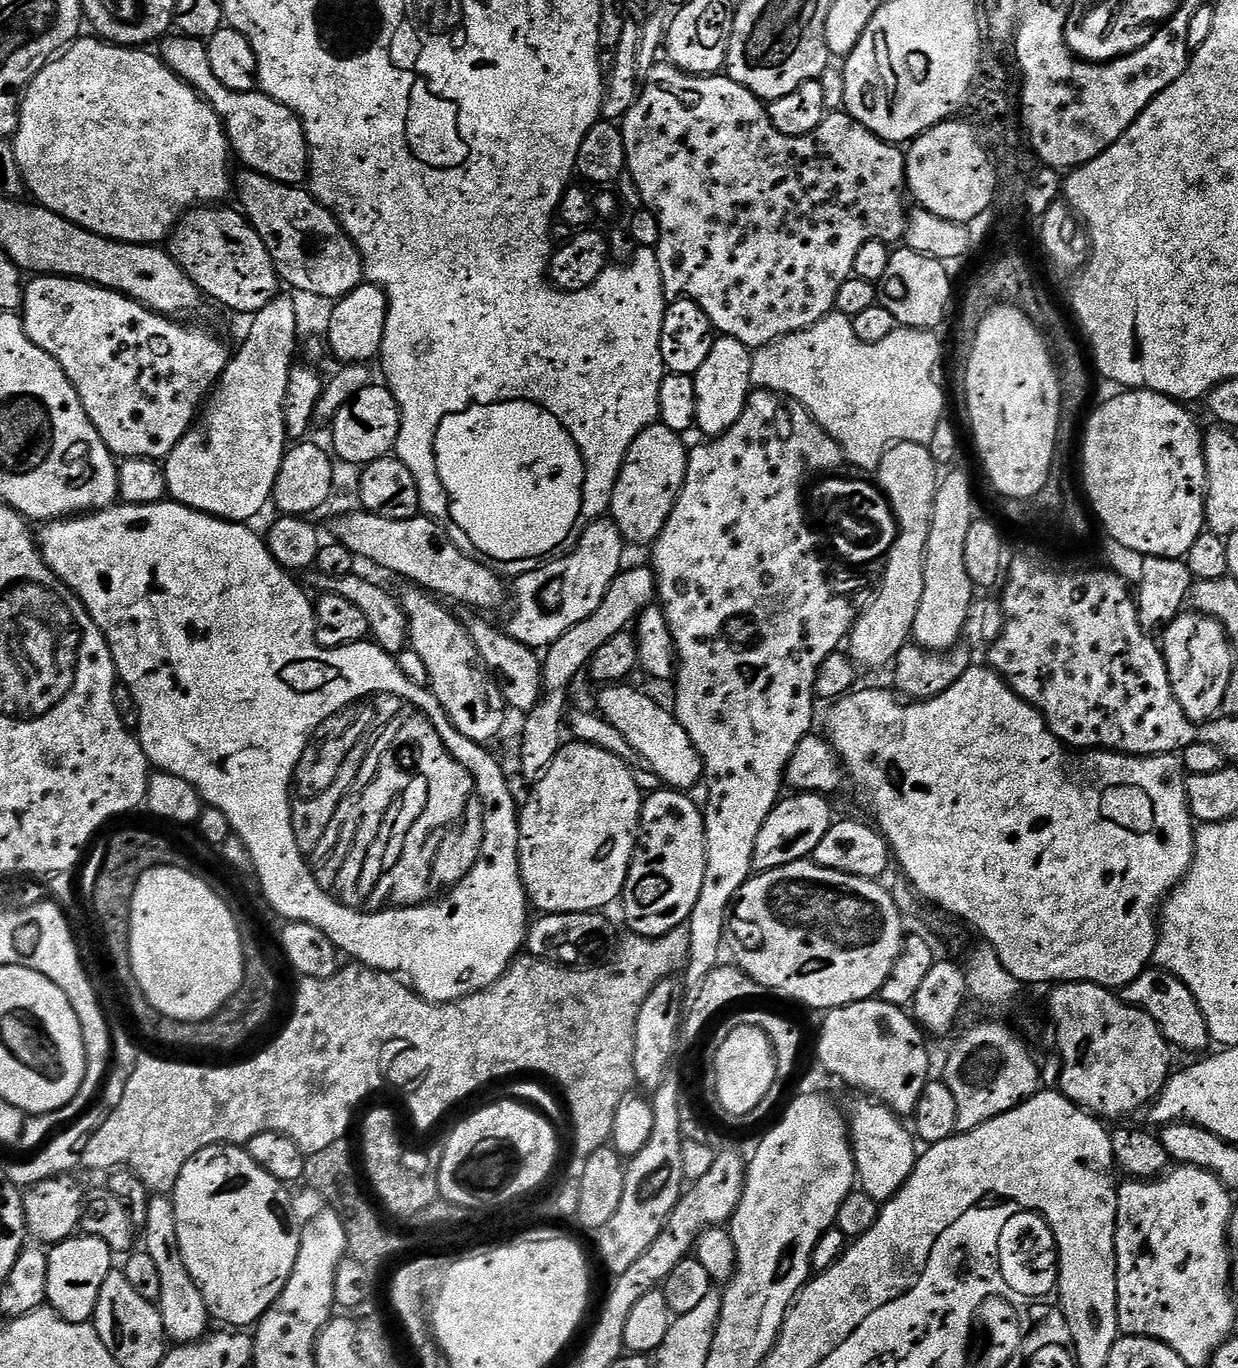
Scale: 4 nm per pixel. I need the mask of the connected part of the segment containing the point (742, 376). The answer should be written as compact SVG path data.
M729 336L713 339L710 354L706 354L706 362L698 366L694 377L696 382L696 428L705 432L705 437L721 436L738 418L742 418L748 397L753 391L752 383L752 353L747 348Z

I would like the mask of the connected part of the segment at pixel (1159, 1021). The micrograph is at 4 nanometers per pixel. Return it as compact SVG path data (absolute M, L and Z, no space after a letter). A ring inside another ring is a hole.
M1155 966L1149 967L1141 976L1134 978L1134 982L1130 982L1122 989L1122 1000L1125 1004L1142 1009L1162 1030L1162 1034L1173 1049L1200 1052L1196 1054L1209 1051L1208 1044L1213 1043L1213 1038L1206 1026L1204 1012L1198 1006L1194 994L1190 994L1187 986L1176 976L1171 976L1170 973Z

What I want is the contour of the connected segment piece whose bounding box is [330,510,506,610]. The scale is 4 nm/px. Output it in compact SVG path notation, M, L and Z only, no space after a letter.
M359 510L337 516L330 526L336 535L333 536L335 543L346 546L346 550L350 550L353 556L361 561L369 560L396 576L405 576L412 580L408 582L437 597L449 596L452 600L461 600L464 606L472 610L496 608L503 600L505 603L505 581L486 566L462 554L443 528L423 514L409 520L391 520Z

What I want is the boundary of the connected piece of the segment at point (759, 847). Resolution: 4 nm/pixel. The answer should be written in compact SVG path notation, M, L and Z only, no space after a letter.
M795 793L777 801L766 822L762 824L761 833L758 834L754 844L754 858L752 869L755 873L769 872L794 863L794 861L807 859L816 851L818 843L826 834L834 815L827 802L829 800L821 793Z

